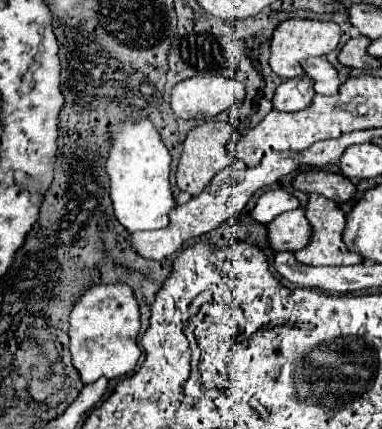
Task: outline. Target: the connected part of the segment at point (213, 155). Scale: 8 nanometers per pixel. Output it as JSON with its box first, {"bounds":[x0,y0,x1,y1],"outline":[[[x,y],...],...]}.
{"bounds":[176,122,234,196],"outline":[[[206,122],[202,126],[192,128],[184,140],[184,150],[180,156],[178,170],[176,170],[176,186],[192,196],[200,194],[202,188],[208,186],[208,182],[212,180],[216,172],[224,170],[226,166],[234,162],[234,156],[226,148],[230,136],[234,136],[234,130],[228,122]]]}

